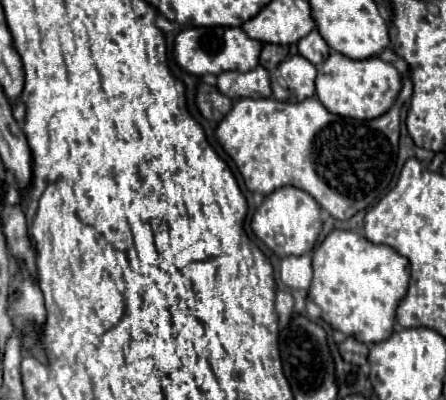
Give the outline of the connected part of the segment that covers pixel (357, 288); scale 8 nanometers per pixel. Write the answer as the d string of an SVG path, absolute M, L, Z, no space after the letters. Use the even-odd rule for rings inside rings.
M334 229L314 251L312 267L314 279L308 295L322 309L324 321L362 343L380 343L394 333L396 307L410 281L410 265L404 255L388 245L370 243L354 231Z

